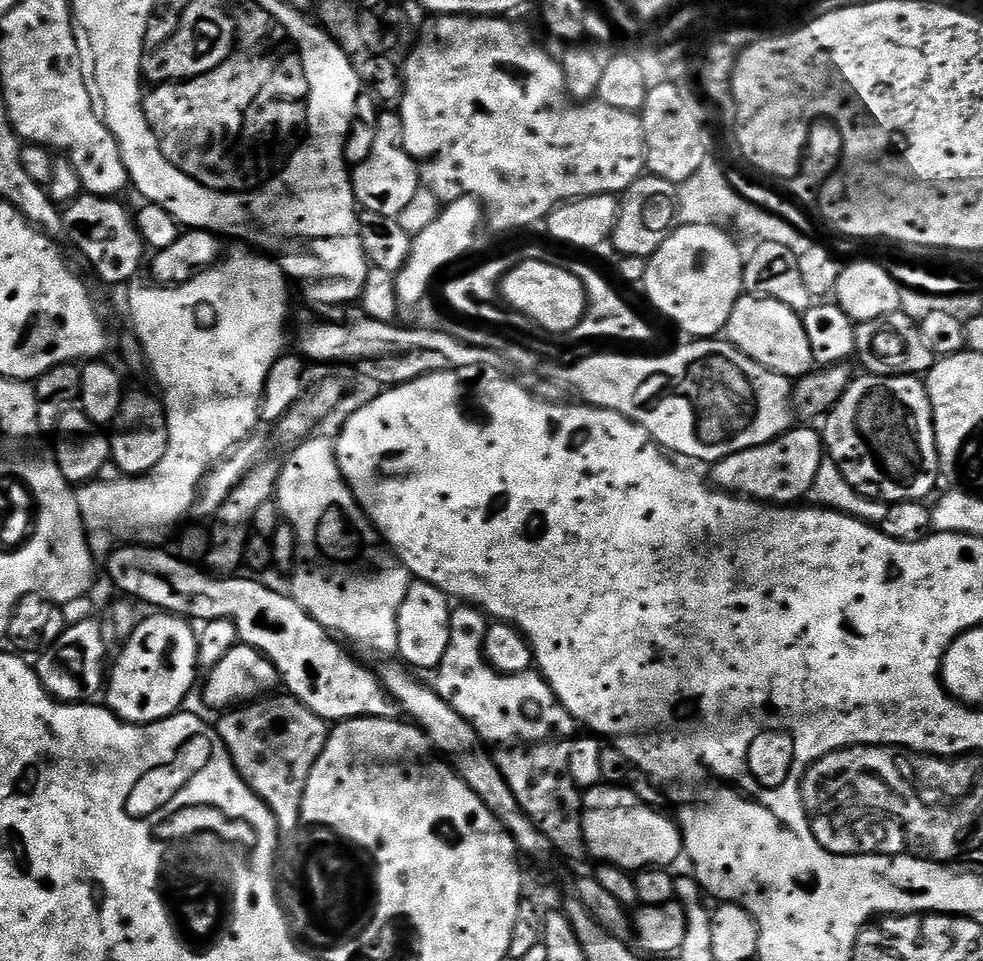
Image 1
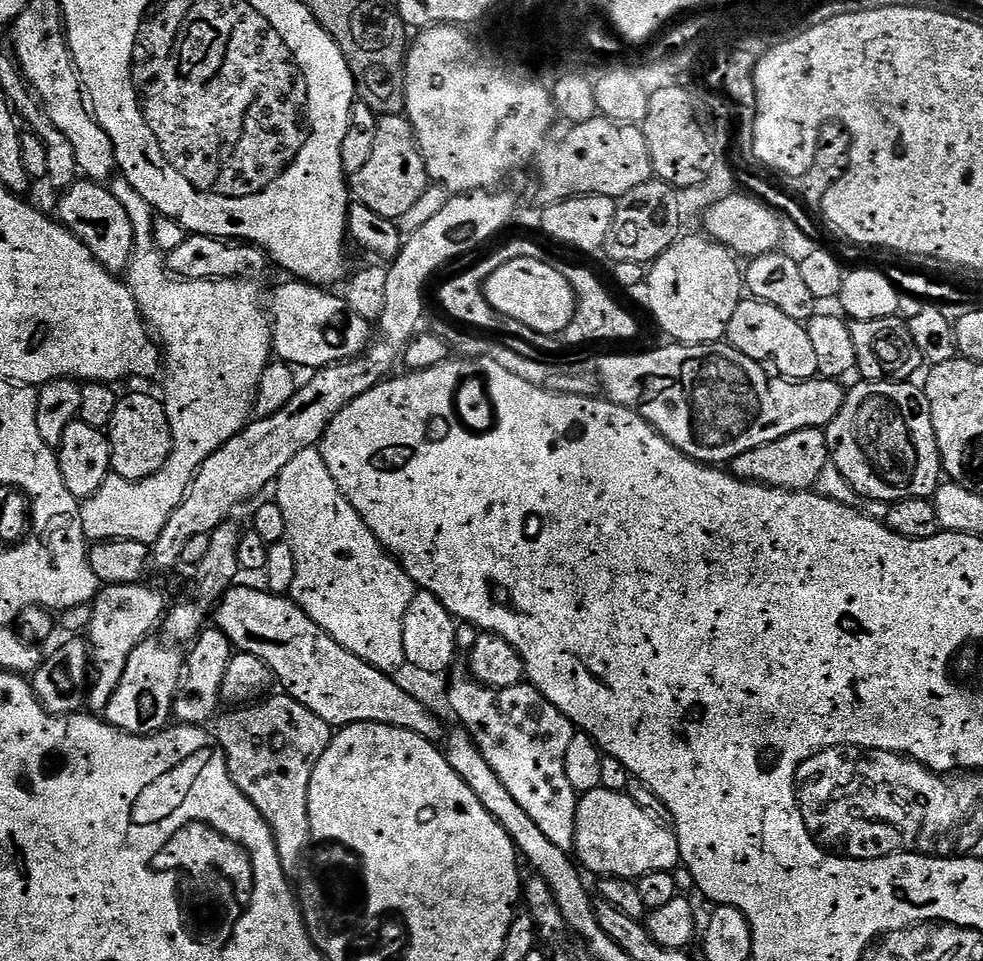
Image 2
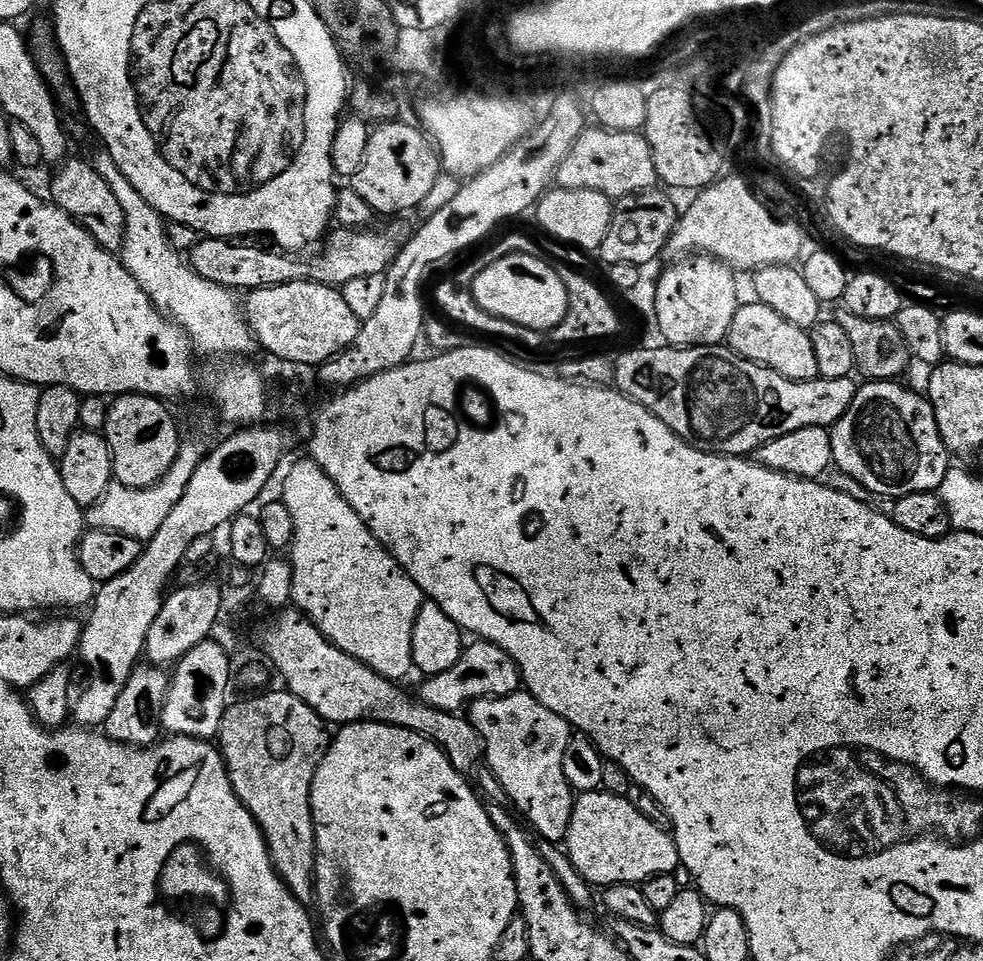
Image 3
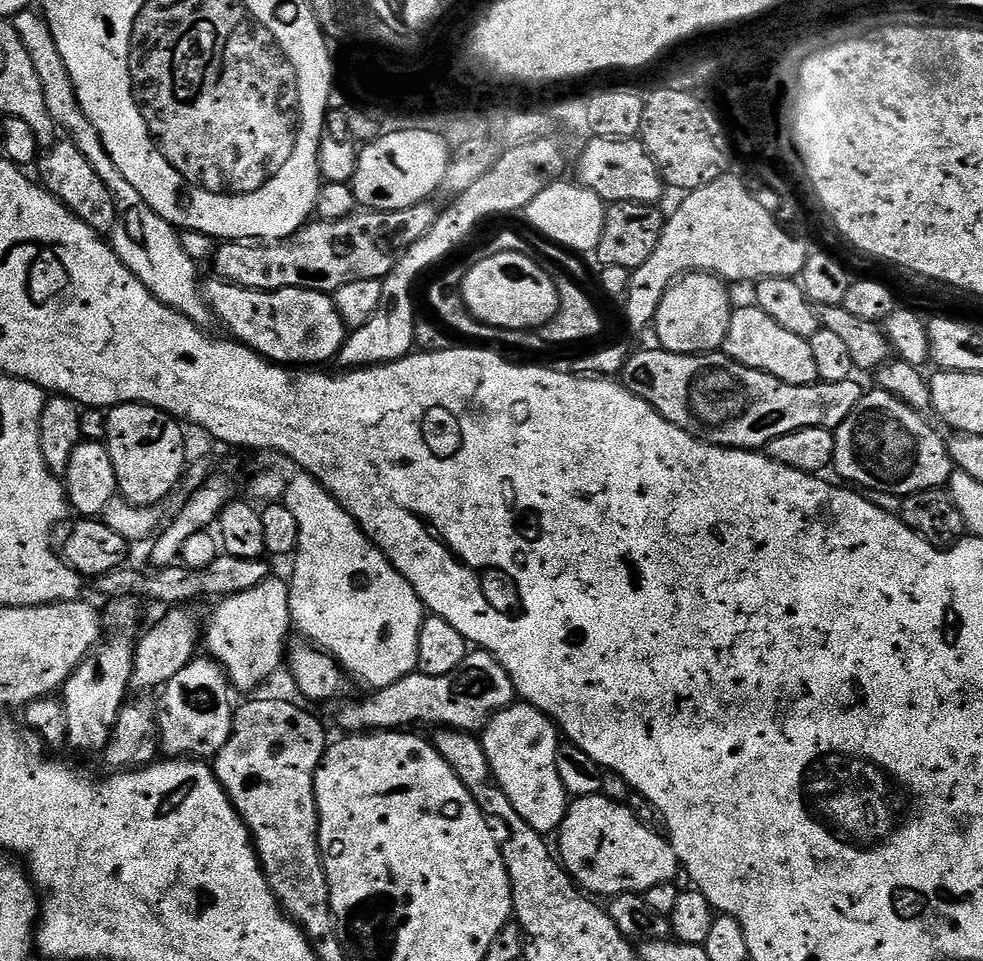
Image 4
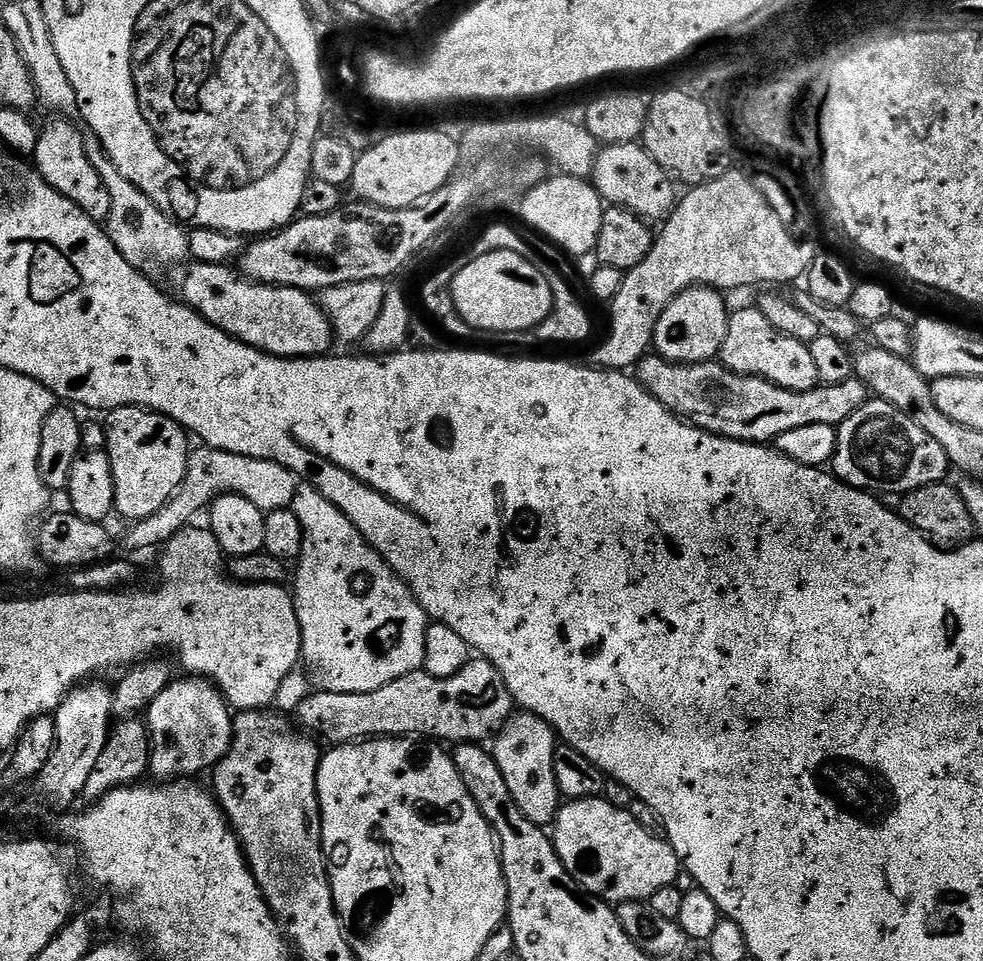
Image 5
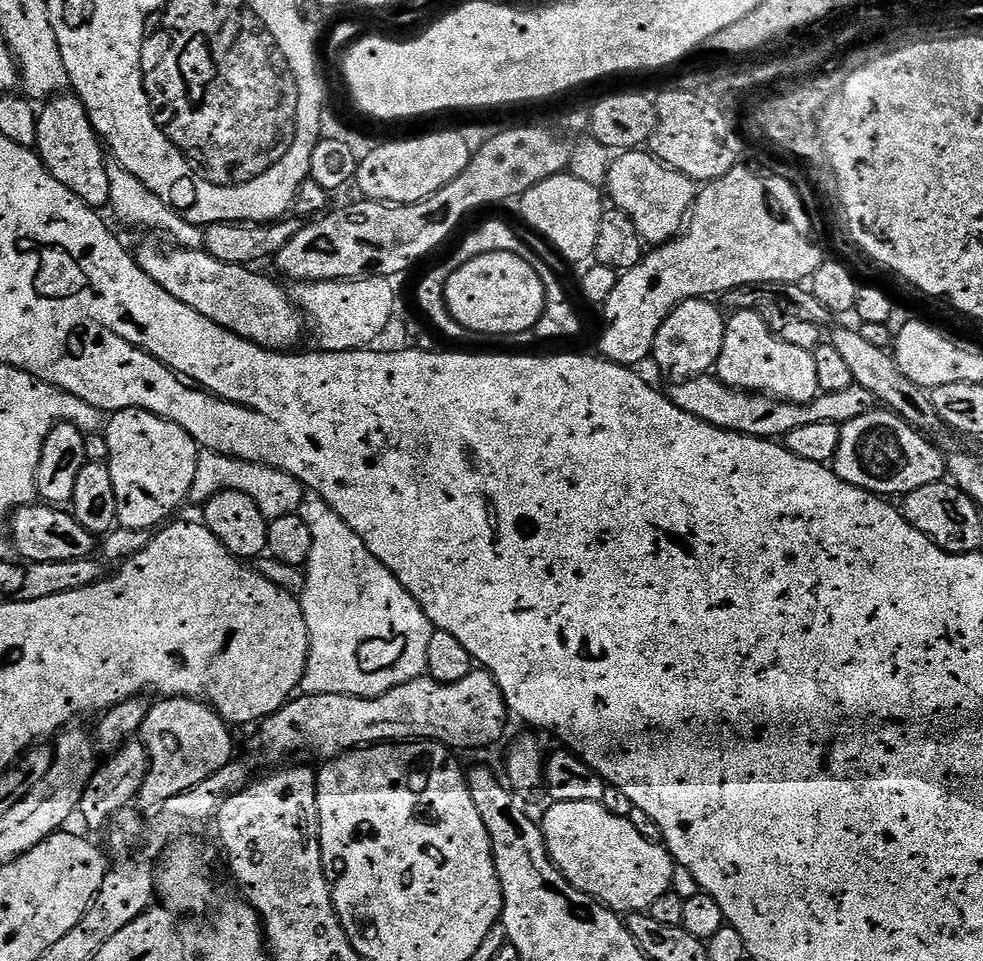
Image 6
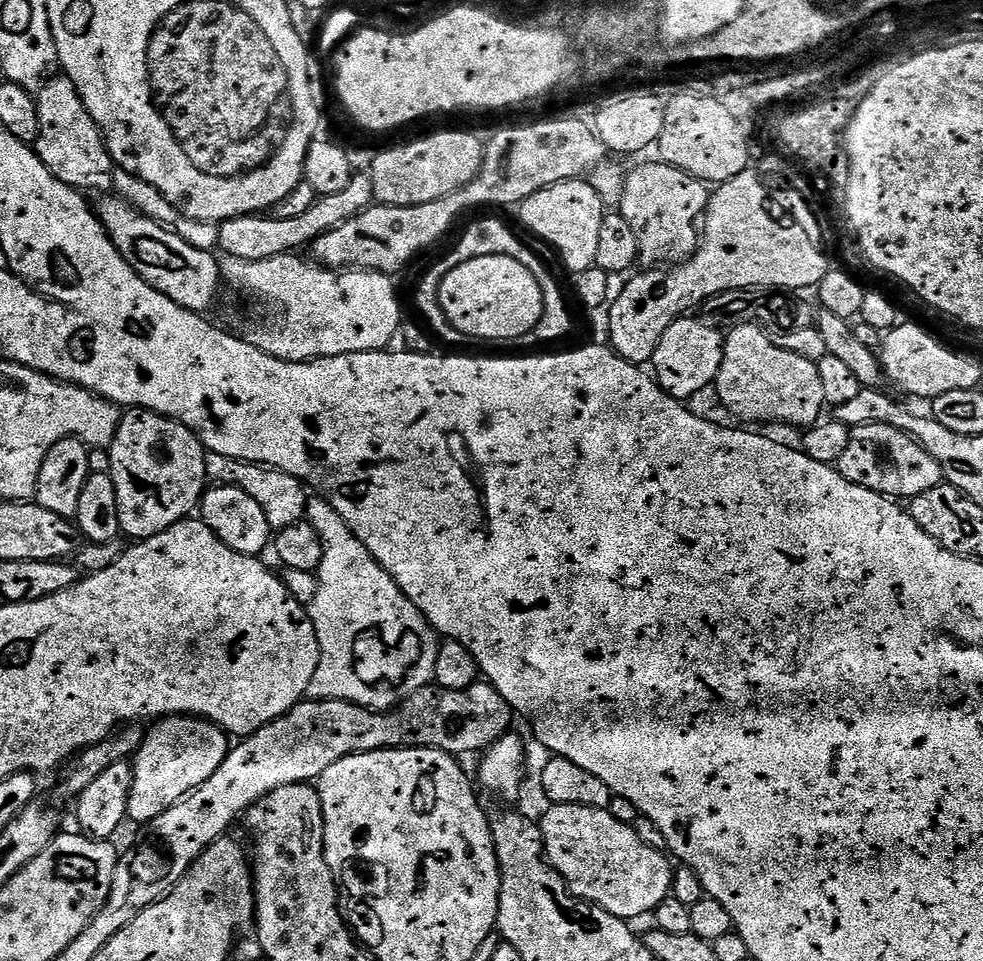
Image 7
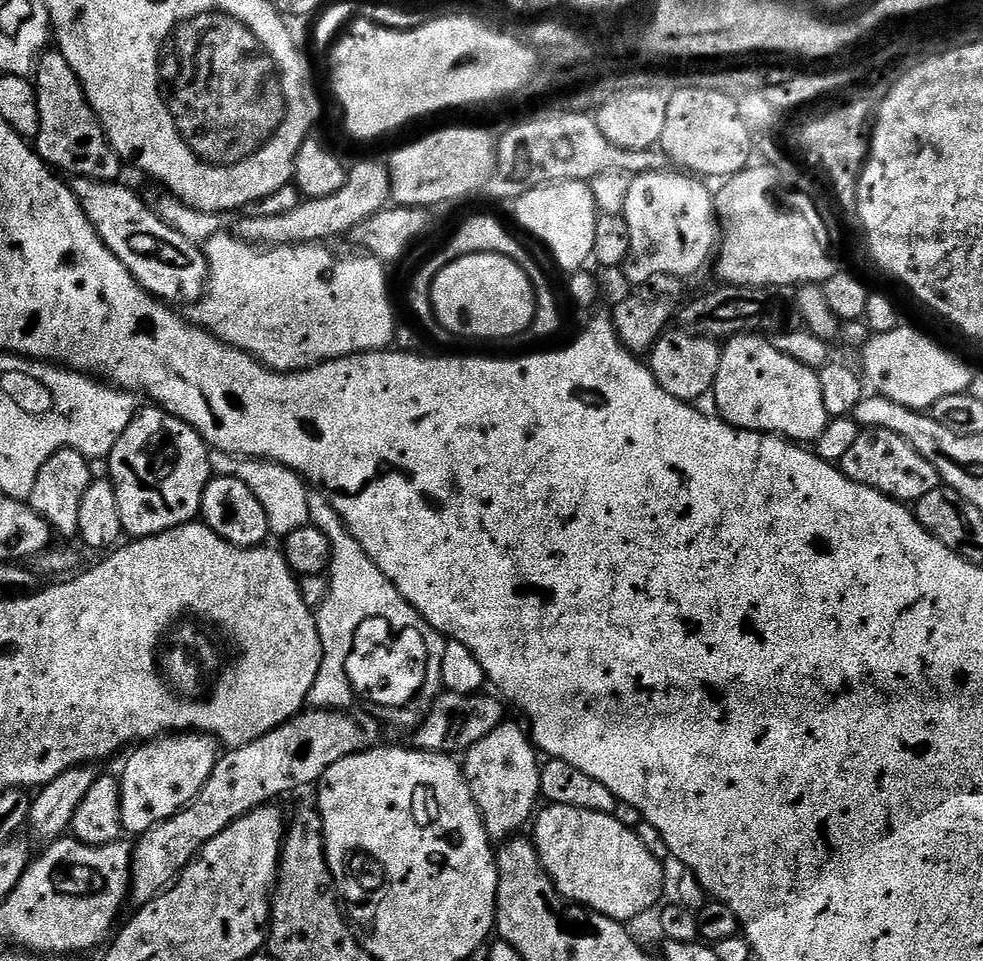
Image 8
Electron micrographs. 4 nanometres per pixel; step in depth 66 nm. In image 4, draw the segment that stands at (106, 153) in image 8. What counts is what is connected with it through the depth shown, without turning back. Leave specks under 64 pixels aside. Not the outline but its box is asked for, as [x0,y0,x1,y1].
[39,138,116,234]

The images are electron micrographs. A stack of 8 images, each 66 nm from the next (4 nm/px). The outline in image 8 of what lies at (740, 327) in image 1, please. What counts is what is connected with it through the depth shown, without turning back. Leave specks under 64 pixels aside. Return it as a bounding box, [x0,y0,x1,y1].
[711,335,830,442]

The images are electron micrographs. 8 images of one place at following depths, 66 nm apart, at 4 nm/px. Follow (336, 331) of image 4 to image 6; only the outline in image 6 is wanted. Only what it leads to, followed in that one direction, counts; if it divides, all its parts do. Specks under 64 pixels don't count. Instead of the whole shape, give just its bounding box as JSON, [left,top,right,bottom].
[134,234,306,350]

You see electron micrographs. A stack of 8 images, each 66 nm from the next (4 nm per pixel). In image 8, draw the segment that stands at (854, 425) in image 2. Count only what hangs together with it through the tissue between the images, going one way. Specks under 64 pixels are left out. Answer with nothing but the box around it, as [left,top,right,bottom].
[842,428,942,502]

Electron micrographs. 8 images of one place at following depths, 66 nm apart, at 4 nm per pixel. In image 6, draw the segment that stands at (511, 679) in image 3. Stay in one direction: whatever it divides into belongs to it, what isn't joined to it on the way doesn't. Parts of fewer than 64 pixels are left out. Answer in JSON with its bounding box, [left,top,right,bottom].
[252,670,510,766]

